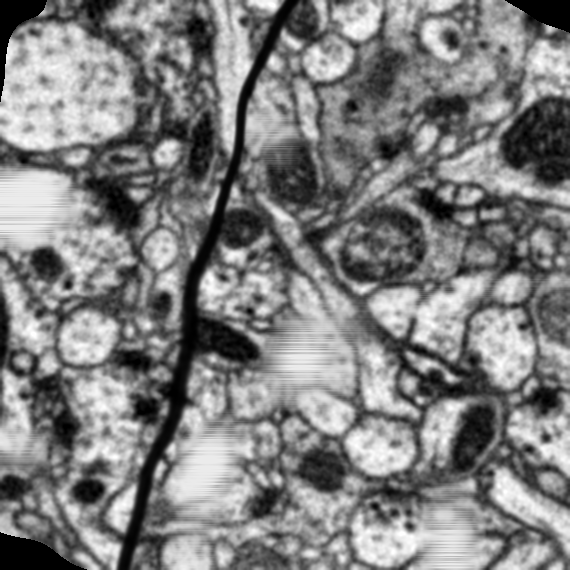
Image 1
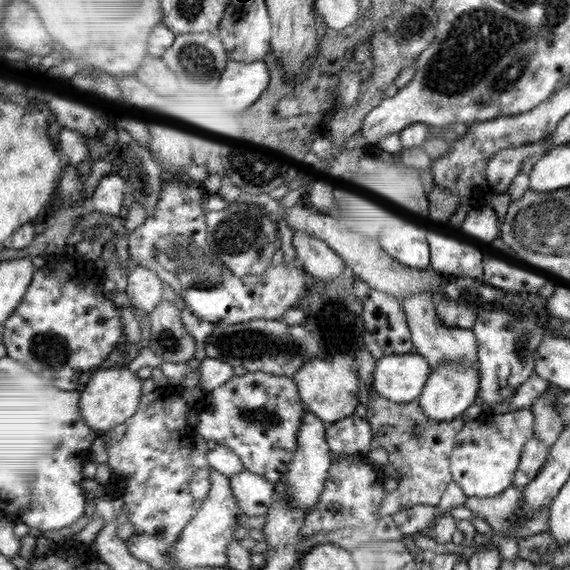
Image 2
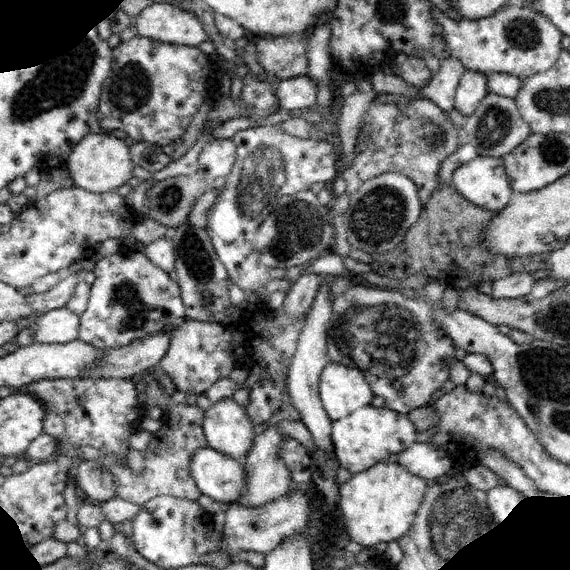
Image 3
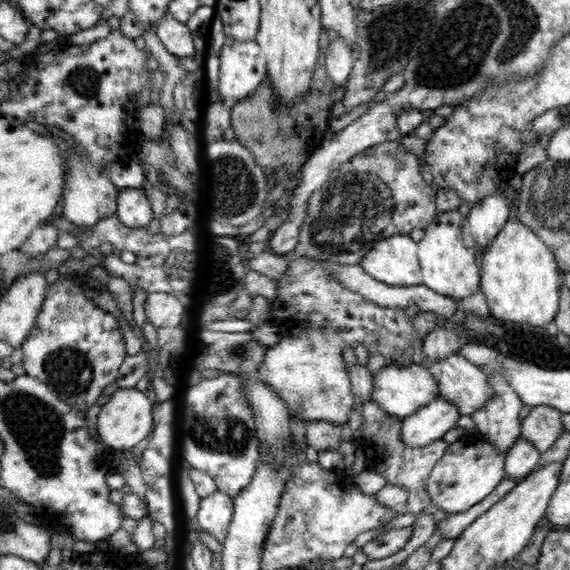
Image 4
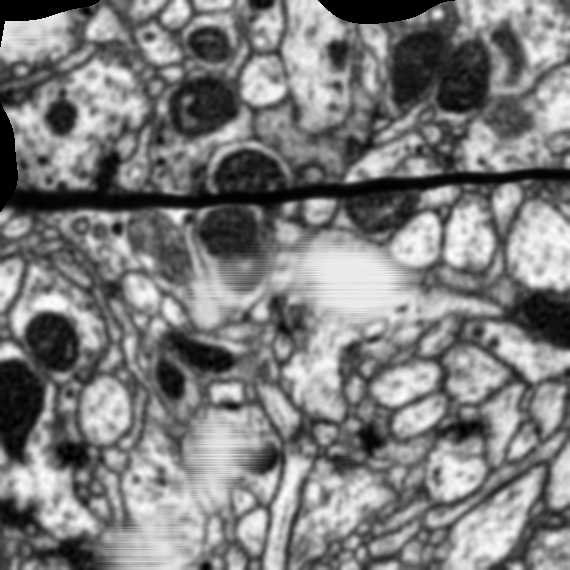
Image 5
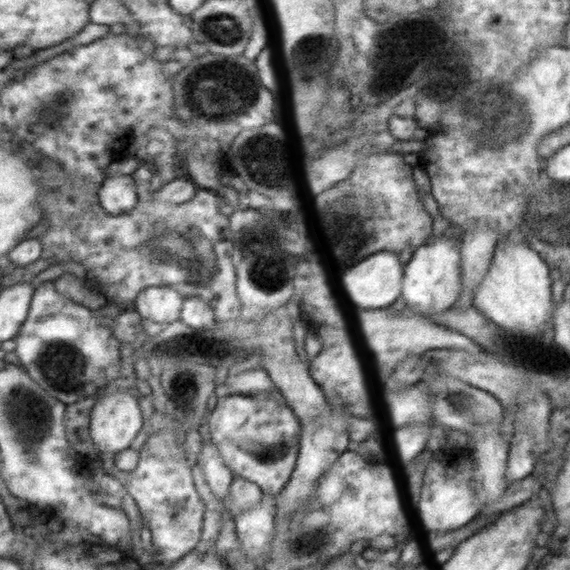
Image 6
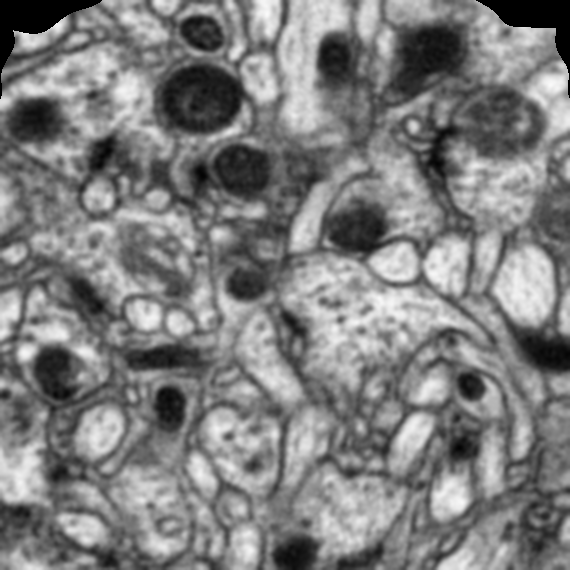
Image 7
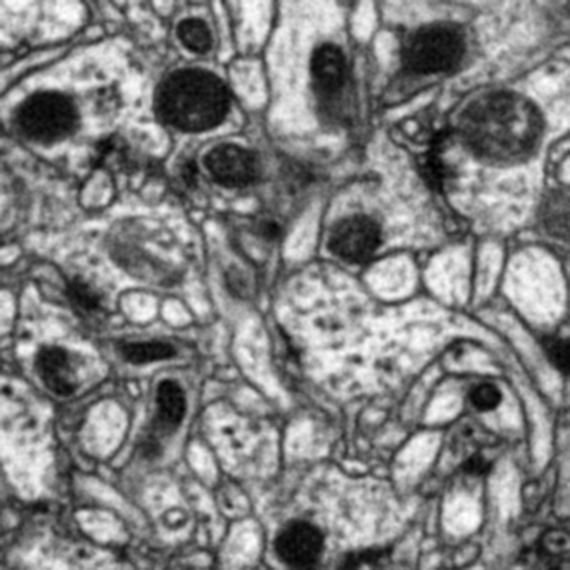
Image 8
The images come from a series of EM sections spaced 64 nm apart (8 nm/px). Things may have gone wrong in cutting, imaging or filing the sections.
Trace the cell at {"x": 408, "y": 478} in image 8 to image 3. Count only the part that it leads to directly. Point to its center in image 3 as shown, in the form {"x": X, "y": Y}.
{"x": 223, "y": 478}

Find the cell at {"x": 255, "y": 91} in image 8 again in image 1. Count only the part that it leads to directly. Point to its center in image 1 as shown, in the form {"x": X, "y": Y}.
{"x": 329, "y": 59}

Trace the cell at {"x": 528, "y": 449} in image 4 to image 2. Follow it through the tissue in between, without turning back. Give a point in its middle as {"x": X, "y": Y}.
{"x": 533, "y": 458}

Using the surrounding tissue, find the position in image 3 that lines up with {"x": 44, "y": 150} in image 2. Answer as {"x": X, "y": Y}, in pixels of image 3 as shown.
{"x": 308, "y": 20}

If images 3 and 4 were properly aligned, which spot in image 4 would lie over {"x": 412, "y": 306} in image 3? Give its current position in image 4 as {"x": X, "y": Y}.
{"x": 330, "y": 174}

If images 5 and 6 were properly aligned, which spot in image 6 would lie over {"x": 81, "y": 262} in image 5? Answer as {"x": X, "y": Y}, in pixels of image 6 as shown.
{"x": 94, "y": 283}

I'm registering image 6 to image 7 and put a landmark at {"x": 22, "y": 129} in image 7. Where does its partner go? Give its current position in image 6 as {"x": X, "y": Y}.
{"x": 38, "y": 125}

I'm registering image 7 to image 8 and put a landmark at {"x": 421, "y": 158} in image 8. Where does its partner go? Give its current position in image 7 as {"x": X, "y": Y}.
{"x": 423, "y": 157}

